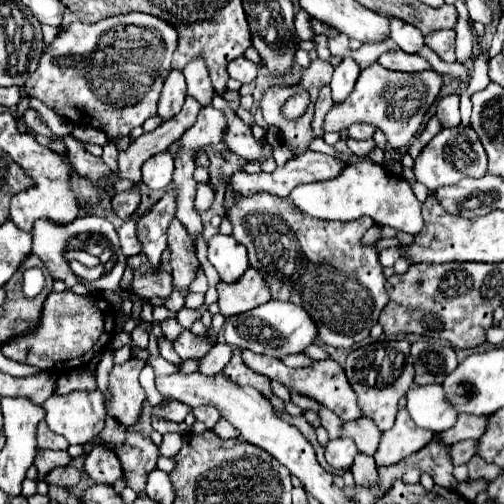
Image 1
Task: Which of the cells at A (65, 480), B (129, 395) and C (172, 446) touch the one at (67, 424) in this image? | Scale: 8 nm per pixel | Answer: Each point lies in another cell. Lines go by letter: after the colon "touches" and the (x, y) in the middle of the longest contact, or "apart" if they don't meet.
A: apart
B: touches (104, 405)
C: apart

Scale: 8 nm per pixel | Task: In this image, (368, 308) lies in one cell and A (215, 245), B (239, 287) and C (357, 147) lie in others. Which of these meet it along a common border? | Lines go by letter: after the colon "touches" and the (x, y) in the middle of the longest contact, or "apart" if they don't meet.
A: touches (244, 246)
B: touches (263, 279)
C: apart

